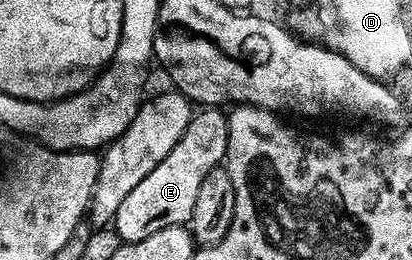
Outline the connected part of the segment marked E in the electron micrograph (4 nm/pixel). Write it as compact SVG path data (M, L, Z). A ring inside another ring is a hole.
M218 108L199 111L191 117L176 148L172 148L172 152L168 152L168 156L164 156L164 160L160 160L160 164L156 164L156 168L152 168L152 172L148 172L128 196L124 196L120 208L116 208L112 229L123 242L139 242L152 236L152 232L160 232L160 228L186 226L192 208L196 208L196 195L200 192L200 184L204 184L204 176L223 165L228 148L227 115Z

